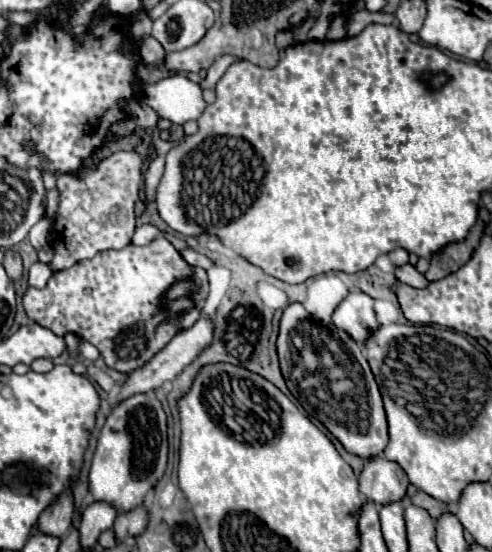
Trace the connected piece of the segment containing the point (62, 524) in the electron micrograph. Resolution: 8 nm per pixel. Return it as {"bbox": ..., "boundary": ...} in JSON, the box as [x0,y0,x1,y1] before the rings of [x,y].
{"bbox":[38,490,74,536],"boundary":[[[66,490],[40,514],[38,530],[50,532],[52,536],[62,536],[72,524],[72,514],[74,514],[74,496],[72,490]]]}

